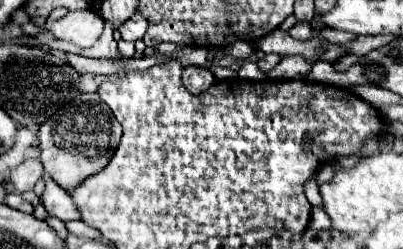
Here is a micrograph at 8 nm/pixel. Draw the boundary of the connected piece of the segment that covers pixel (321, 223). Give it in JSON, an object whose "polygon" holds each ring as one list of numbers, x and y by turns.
{"polygon":[[317,205,317,207,311,207,311,223,309,223,309,227,313,227,313,229,329,229,331,227,331,221,329,221,329,217,327,217,327,213,323,211,323,207,321,205]]}

